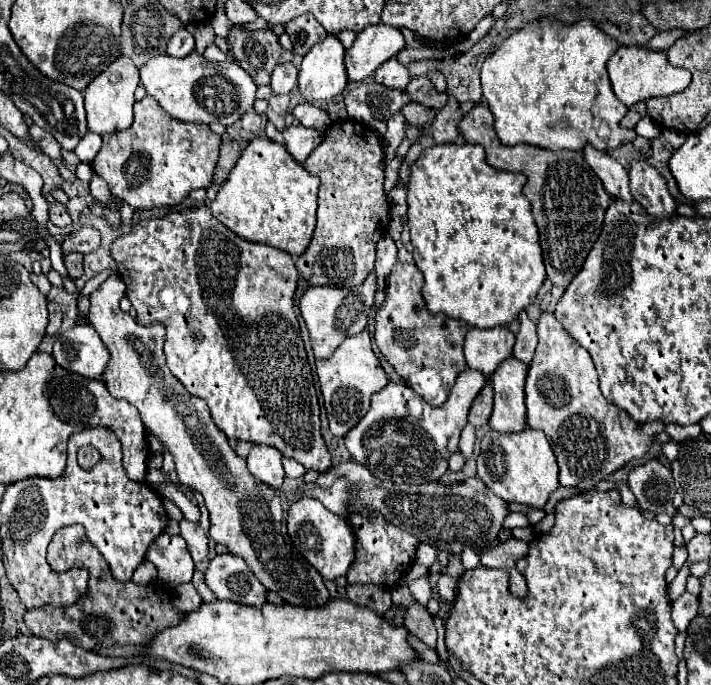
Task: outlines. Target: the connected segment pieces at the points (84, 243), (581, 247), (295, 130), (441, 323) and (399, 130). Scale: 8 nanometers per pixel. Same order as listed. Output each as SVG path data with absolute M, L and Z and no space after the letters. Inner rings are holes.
M81 228L81 230L77 230L77 234L71 234L61 242L61 250L63 250L63 254L69 254L69 252L87 254L87 252L93 252L99 248L99 240L101 238L99 238L97 230Z
M479 102L463 120L461 134L467 142L481 144L487 152L487 164L497 170L521 172L527 176L523 194L533 206L533 218L539 228L543 260L547 268L547 278L553 286L569 286L571 280L583 268L587 254L591 252L595 240L599 238L603 216L611 204L611 196L605 192L597 174L589 168L581 152L573 150L545 150L531 144L505 146L493 128L493 114L485 102Z
M289 126L283 132L283 138L285 138L285 146L289 154L299 164L303 164L303 160L307 160L307 156L323 142L323 136L319 130L305 128L305 126Z
M397 262L387 276L385 300L375 316L375 344L395 372L407 380L427 404L441 406L455 384L459 372L467 368L463 356L463 340L469 330L467 322L429 314L423 300L423 274L417 266Z
M395 114L391 116L391 120L387 122L387 134L383 138L385 142L385 158L383 158L383 166L387 166L393 158L395 158L395 152L399 148L399 144L403 142L403 136L405 136L405 116L403 114Z

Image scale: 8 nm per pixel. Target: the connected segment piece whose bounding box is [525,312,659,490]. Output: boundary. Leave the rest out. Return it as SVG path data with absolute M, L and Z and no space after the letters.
M553 312L539 316L537 334L539 346L529 364L525 384L527 424L529 428L543 430L549 438L561 470L559 484L589 490L629 460L643 456L659 428L651 422L637 426L631 416L615 408L603 392L599 392L599 378L591 354L567 336L567 330L557 322Z

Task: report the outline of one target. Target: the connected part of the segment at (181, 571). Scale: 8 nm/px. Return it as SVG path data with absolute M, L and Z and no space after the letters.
M159 536L145 558L157 566L158 580L169 588L191 582L193 560L181 536Z

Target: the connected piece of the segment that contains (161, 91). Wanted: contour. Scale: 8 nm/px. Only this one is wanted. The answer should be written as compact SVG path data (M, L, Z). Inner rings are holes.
M191 52L187 58L171 58L169 54L155 56L139 70L141 86L153 96L159 106L181 122L221 122L225 126L235 124L249 108L253 108L257 84L251 76L235 64L231 58L225 62L207 62L201 54Z

